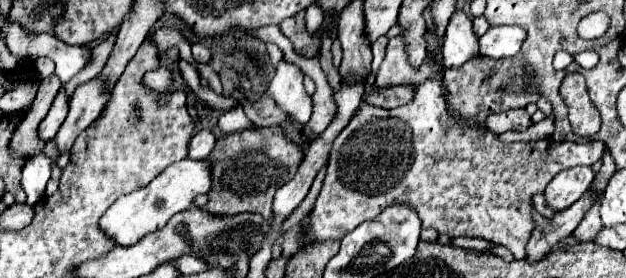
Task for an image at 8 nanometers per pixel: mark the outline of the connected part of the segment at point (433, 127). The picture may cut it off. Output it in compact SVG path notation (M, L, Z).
M440 46L432 50L432 56L440 62L440 78L428 78L428 82L420 84L416 98L410 104L392 110L362 104L356 118L352 118L352 122L338 134L330 150L326 180L310 214L310 226L304 230L304 238L310 238L310 242L328 238L340 240L364 220L376 218L392 202L408 202L416 206L424 228L432 226L448 236L470 236L502 244L514 254L516 260L524 260L526 242L534 228L532 194L542 192L548 182L566 168L584 164L592 166L600 162L606 142L588 140L584 144L556 144L546 138L532 144L504 144L496 134L482 128L478 122L452 114L444 98L444 58L440 58Z

